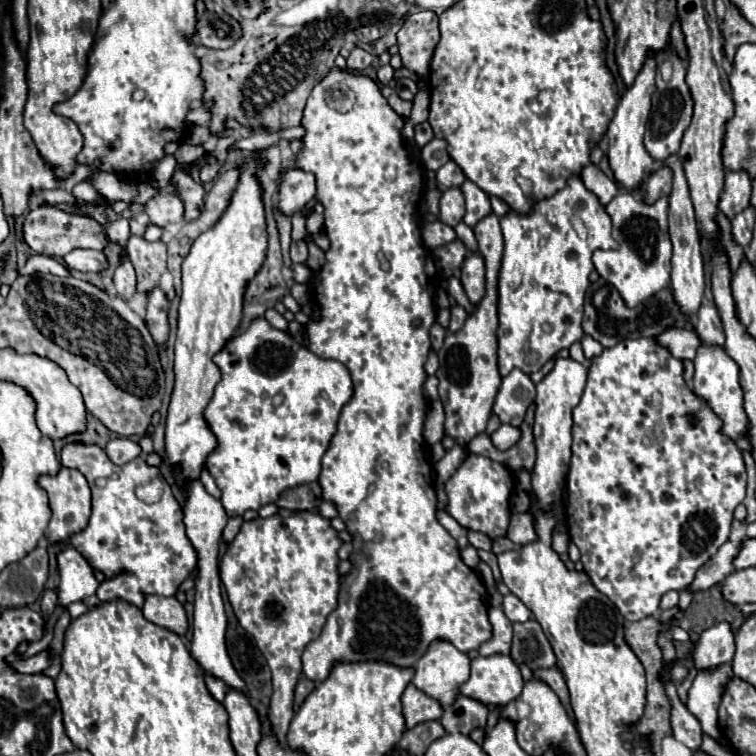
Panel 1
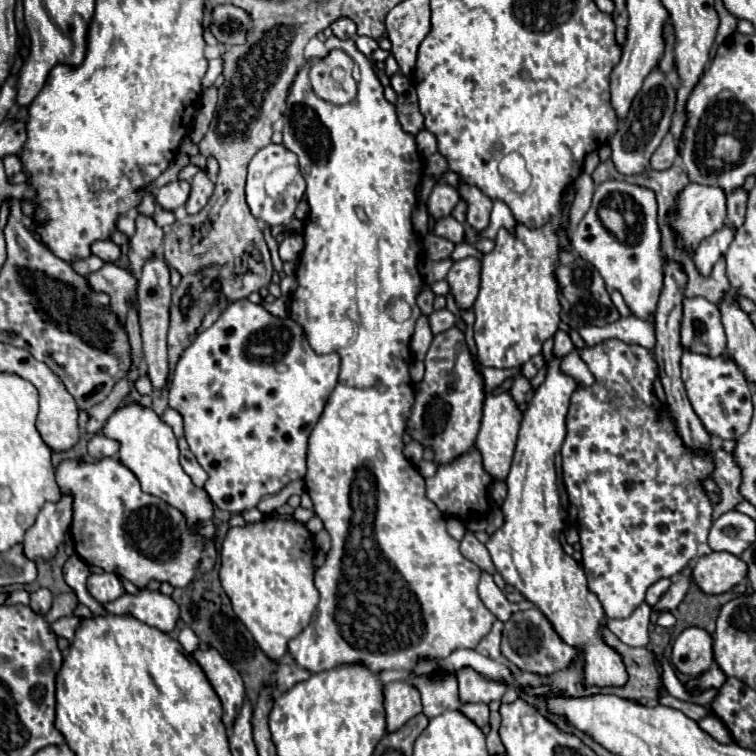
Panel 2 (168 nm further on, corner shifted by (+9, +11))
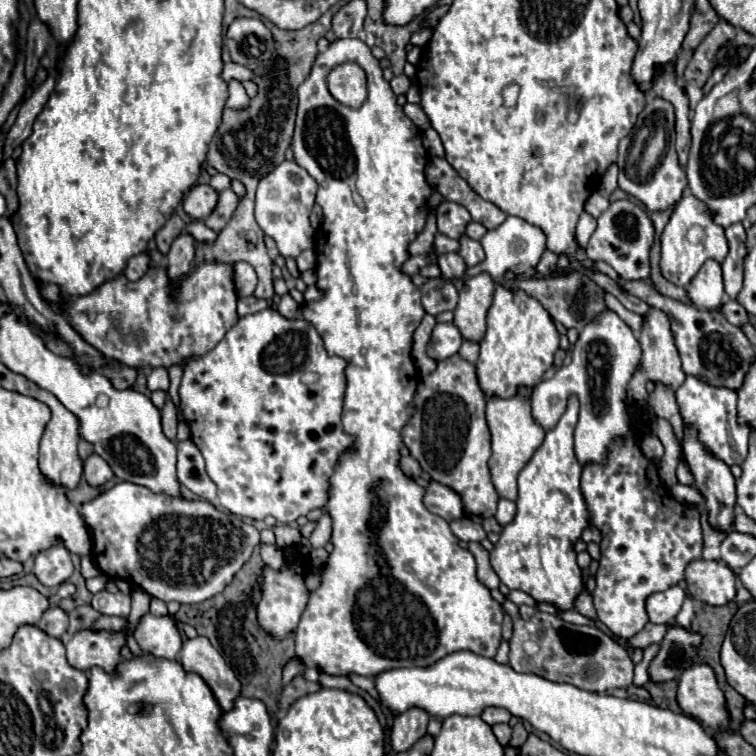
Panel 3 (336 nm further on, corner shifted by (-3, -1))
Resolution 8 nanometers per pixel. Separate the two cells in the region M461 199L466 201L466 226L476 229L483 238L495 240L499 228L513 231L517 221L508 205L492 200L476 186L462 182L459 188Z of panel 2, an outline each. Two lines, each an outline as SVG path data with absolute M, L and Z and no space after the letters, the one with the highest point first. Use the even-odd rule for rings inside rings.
M464 181L459 188L459 194L467 205L466 226L472 227L478 232L488 228L493 200L483 194L476 186L466 184Z
M493 200L493 207L491 210L490 224L484 231L479 232L483 238L490 238L492 241L495 240L499 228L506 228L507 230L513 231L517 221L514 219L514 215L508 205L500 200Z

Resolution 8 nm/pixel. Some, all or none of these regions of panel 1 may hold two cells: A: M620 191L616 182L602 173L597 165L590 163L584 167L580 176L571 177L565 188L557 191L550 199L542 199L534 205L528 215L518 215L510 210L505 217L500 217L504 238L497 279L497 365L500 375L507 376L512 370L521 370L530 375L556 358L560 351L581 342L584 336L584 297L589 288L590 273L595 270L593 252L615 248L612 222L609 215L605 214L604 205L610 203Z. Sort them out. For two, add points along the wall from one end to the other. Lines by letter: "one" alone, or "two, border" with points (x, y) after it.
A: two, border (580, 176), (582, 184), (596, 196), (603, 206)

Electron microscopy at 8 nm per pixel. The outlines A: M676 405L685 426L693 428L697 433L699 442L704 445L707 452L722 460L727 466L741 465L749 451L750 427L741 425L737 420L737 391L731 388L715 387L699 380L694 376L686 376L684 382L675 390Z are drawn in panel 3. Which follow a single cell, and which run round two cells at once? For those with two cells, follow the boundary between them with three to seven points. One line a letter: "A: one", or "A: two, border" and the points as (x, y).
A: one

